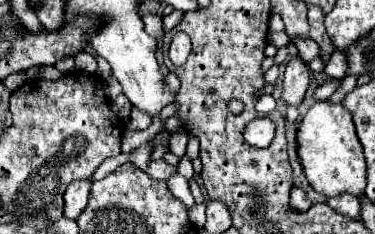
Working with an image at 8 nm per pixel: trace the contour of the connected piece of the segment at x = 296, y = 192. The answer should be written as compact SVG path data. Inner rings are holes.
M294 187L292 195L290 195L290 207L298 209L298 211L306 211L306 209L310 209L310 205L312 205L312 201L308 199L306 191L300 187Z

